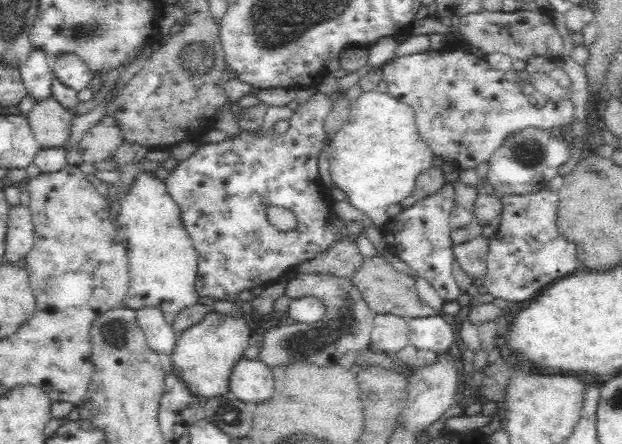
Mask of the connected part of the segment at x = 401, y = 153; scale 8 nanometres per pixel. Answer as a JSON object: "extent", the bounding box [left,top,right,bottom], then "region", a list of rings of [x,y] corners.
{"extent":[330,90,433,230],"region":[[[379,90],[365,92],[352,101],[350,116],[335,134],[330,155],[330,176],[336,188],[343,190],[349,203],[368,216],[375,227],[382,230],[390,219],[385,210],[391,204],[400,203],[411,195],[417,177],[433,167],[433,151],[421,139],[416,126],[416,114],[411,105]]]}

